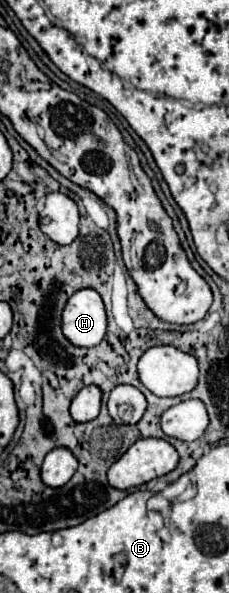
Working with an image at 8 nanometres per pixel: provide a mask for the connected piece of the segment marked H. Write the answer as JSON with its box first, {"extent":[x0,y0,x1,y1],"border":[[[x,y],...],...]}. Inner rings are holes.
{"extent":[61,289,107,347],"border":[[[95,289],[75,291],[61,315],[61,331],[75,347],[95,347],[107,329],[105,309]]]}

